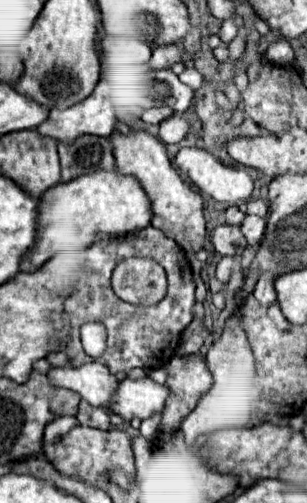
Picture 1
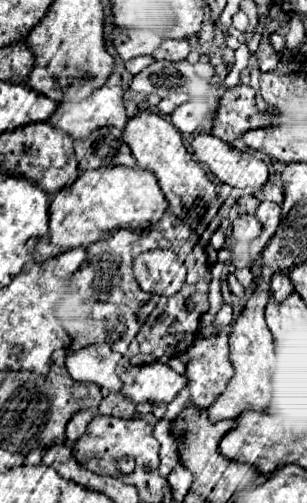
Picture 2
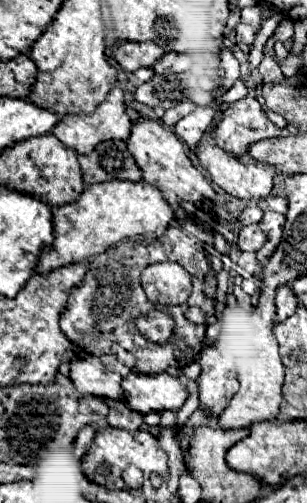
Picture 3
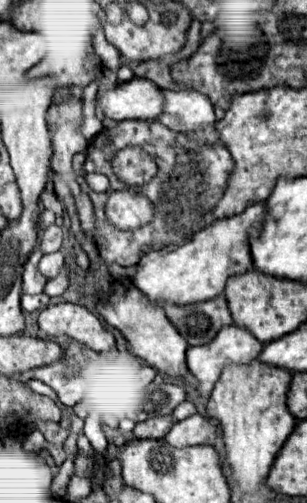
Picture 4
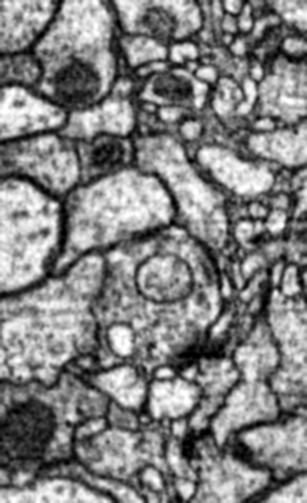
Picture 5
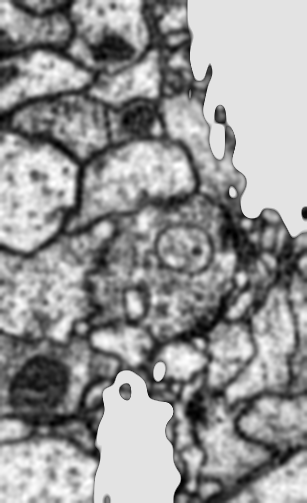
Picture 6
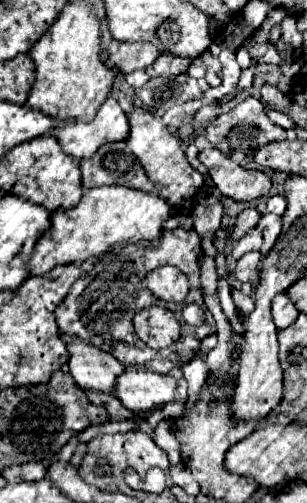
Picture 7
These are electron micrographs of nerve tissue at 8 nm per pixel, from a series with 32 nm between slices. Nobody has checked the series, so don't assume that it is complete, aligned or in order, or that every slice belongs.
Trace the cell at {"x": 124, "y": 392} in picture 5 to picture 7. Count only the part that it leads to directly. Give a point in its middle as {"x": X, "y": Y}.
{"x": 93, "y": 369}

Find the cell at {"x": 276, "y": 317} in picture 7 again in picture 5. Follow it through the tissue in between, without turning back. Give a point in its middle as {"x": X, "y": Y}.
{"x": 290, "y": 286}

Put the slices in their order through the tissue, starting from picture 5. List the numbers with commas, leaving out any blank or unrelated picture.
5, 1, 6, 2, 3, 4, 7

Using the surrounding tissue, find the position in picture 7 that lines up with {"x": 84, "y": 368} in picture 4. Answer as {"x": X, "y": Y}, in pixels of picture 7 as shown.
{"x": 232, "y": 132}

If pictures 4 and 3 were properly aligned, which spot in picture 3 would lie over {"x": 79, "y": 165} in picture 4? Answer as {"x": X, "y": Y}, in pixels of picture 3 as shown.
{"x": 210, "y": 334}

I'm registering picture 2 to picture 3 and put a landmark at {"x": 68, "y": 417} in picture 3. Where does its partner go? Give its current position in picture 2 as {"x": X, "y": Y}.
{"x": 61, "y": 405}

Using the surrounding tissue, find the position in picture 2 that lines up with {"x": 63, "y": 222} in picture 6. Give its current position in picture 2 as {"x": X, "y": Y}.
{"x": 36, "y": 252}

